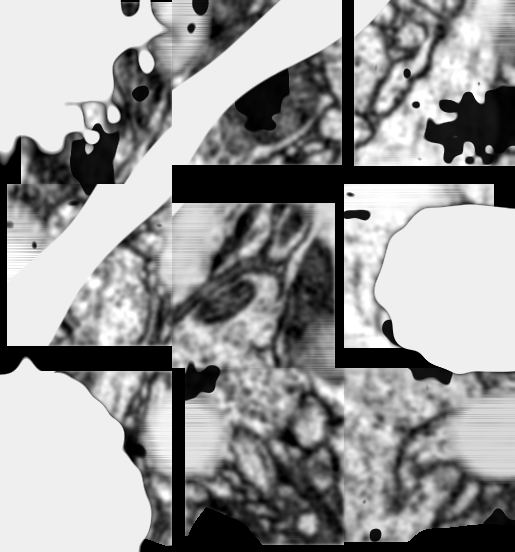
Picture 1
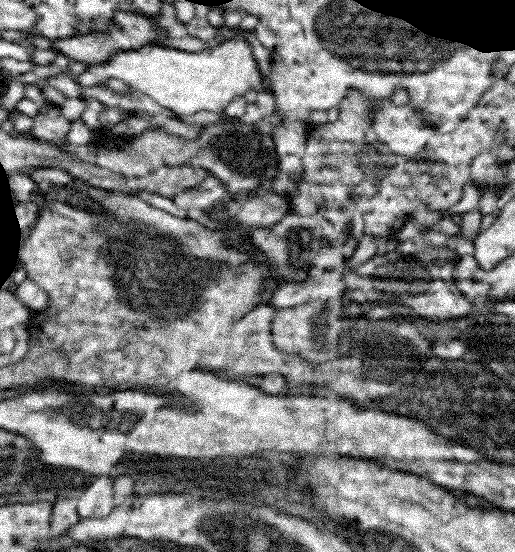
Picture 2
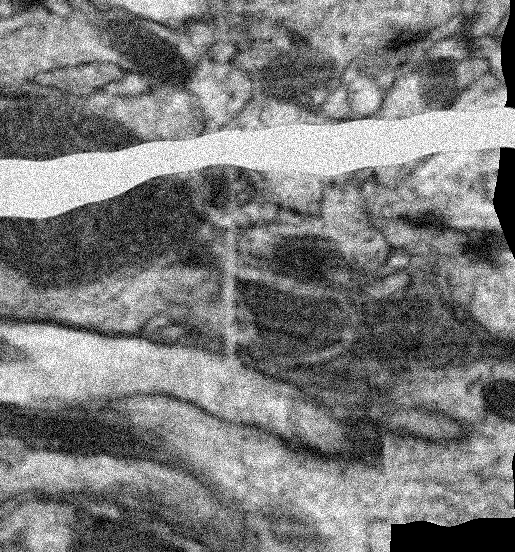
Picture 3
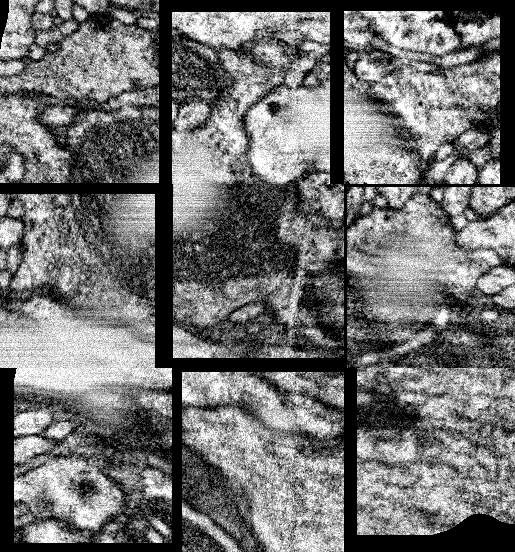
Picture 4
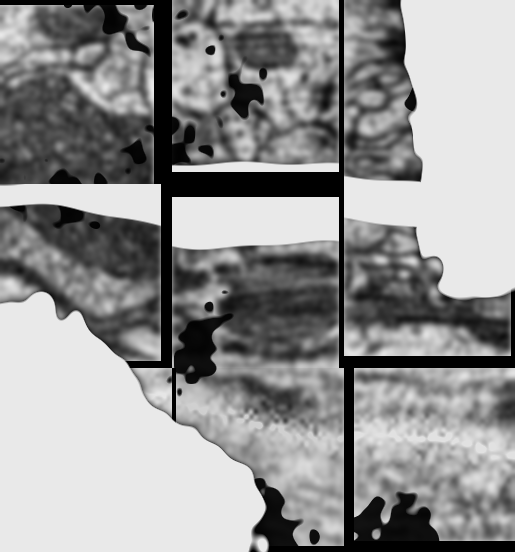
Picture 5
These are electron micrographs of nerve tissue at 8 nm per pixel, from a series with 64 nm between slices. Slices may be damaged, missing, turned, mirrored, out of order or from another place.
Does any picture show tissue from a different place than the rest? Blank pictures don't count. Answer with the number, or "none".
1

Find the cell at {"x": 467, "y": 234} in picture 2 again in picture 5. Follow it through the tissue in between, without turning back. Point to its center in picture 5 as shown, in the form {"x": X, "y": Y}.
{"x": 372, "y": 100}

